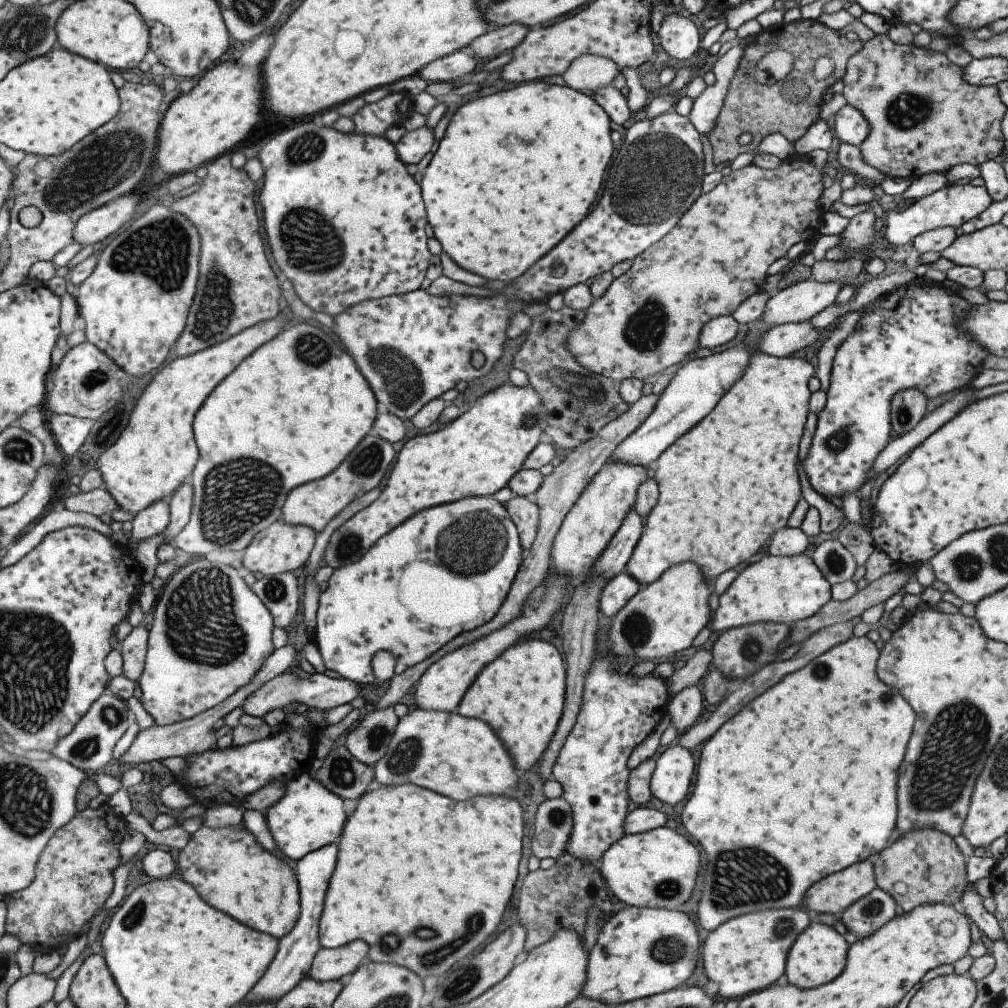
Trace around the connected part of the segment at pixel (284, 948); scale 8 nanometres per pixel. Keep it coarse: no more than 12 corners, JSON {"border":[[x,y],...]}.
{"border":[[331,843],[294,871],[299,917],[240,1004],[277,1001],[308,975],[321,948]]}

